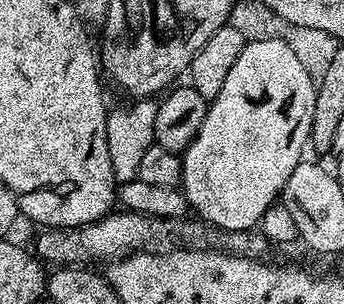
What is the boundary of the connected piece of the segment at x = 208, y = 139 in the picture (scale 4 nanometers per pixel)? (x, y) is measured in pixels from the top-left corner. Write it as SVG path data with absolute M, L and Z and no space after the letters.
M282 39L273 40L251 40L246 42L243 53L239 53L235 65L231 65L231 70L227 72L227 78L223 80L223 89L219 89L217 96L209 103L207 113L203 117L203 125L199 125L199 133L189 143L183 154L181 161L181 182L179 187L184 192L186 201L194 212L198 211L200 218L208 223L210 227L215 227L219 231L251 231L260 224L263 213L273 203L278 202L281 190L287 185L287 177L296 169L297 164L302 162L301 155L307 151L309 134L311 133L311 121L315 117L315 97L317 96L317 85L315 80L308 75L307 69L302 62L295 57L294 50L291 49Z

